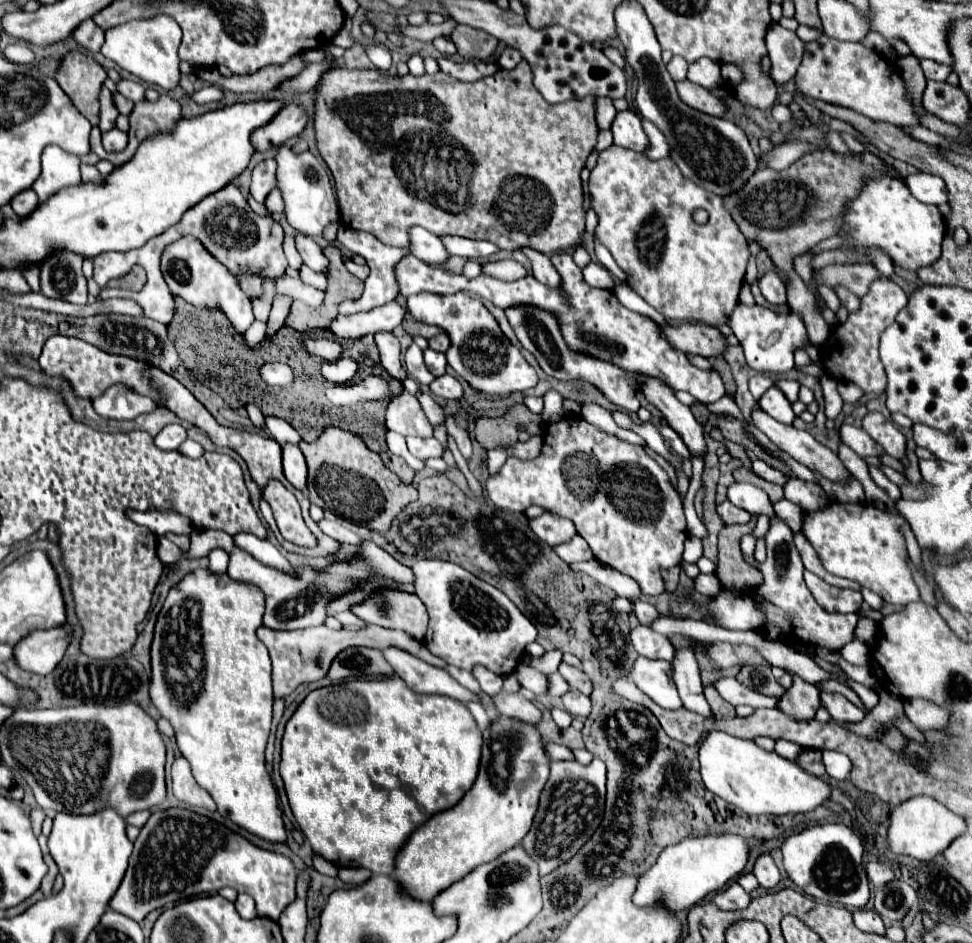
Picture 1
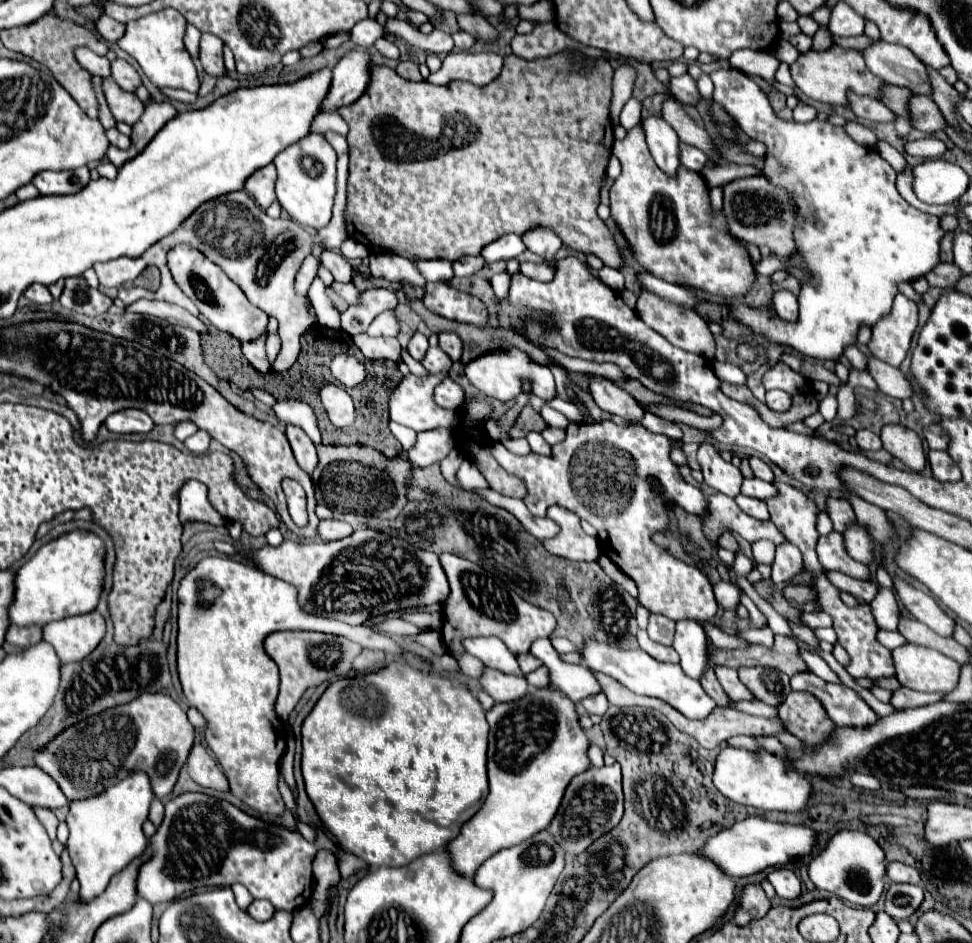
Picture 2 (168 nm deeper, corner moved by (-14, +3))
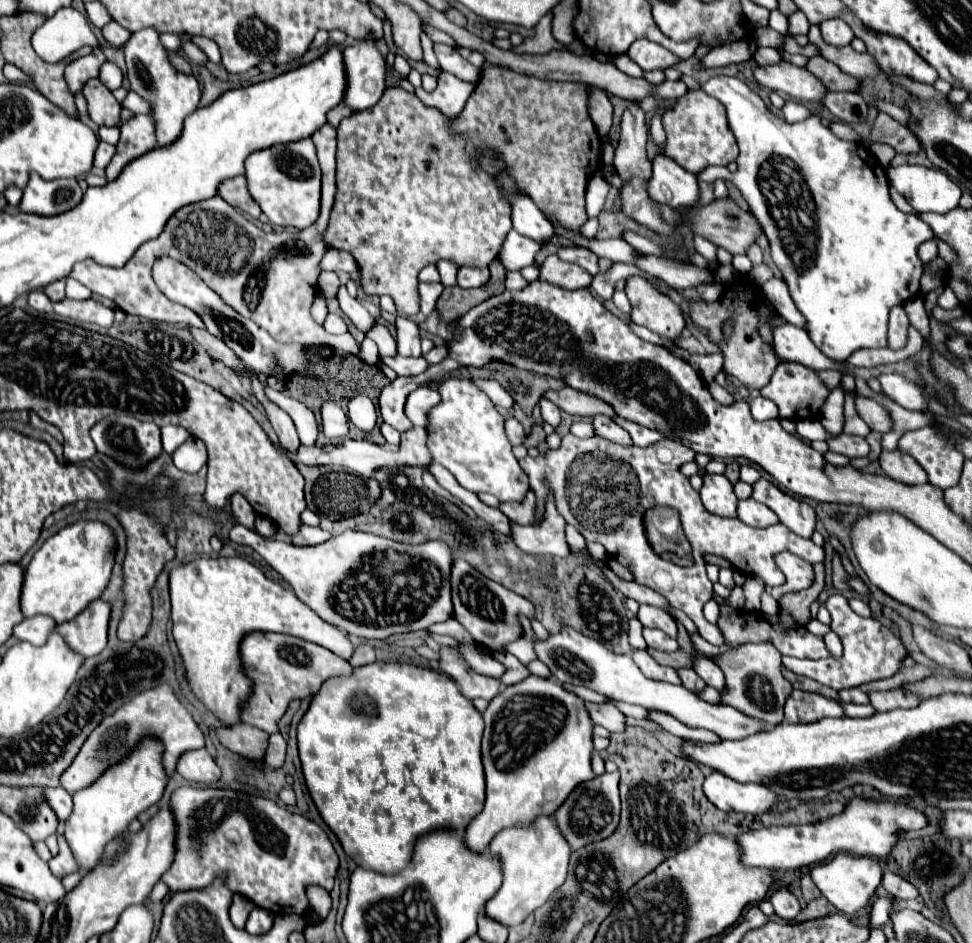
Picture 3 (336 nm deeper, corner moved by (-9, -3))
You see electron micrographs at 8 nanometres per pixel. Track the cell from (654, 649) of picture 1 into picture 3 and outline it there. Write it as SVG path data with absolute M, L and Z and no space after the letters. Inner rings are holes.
M637 649L631 653L635 665L643 671L645 677L649 679L657 679L657 681L667 681L667 683L675 683L679 685L679 675L677 675L677 669L673 667L665 667L665 665L659 665L653 655L649 655L647 649Z

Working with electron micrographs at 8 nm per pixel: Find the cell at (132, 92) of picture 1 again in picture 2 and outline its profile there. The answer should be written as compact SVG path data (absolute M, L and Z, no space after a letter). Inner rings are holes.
M116 59L112 63L112 79L124 89L124 91L134 91L142 79L136 73L136 69L132 65L128 65L124 59Z

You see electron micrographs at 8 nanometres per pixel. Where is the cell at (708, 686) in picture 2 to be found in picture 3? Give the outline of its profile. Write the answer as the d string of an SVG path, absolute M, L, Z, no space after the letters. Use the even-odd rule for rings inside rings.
M679 669L679 677L681 677L683 685L693 693L701 693L707 687L705 681L693 669Z

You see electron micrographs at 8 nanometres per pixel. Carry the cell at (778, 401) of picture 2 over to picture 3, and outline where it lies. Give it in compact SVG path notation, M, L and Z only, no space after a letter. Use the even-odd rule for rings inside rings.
M757 397L751 401L751 415L757 421L767 421L767 419L777 419L779 409L775 409L775 403L771 399L765 397Z

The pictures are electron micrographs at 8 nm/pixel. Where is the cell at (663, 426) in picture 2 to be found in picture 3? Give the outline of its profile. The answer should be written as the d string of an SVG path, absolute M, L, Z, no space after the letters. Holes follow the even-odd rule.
M615 417L615 421L623 429L629 431L633 443L639 445L639 447L647 447L647 445L653 445L655 441L663 441L663 433L659 433L655 429L647 429L643 425L639 425L639 423L633 423L633 421L627 421L627 419L621 419L621 417Z

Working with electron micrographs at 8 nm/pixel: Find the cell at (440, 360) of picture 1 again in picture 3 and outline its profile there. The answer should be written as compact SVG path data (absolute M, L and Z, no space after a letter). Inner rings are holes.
M381 357L385 365L389 365L397 375L419 375L429 369L429 363L423 357Z

